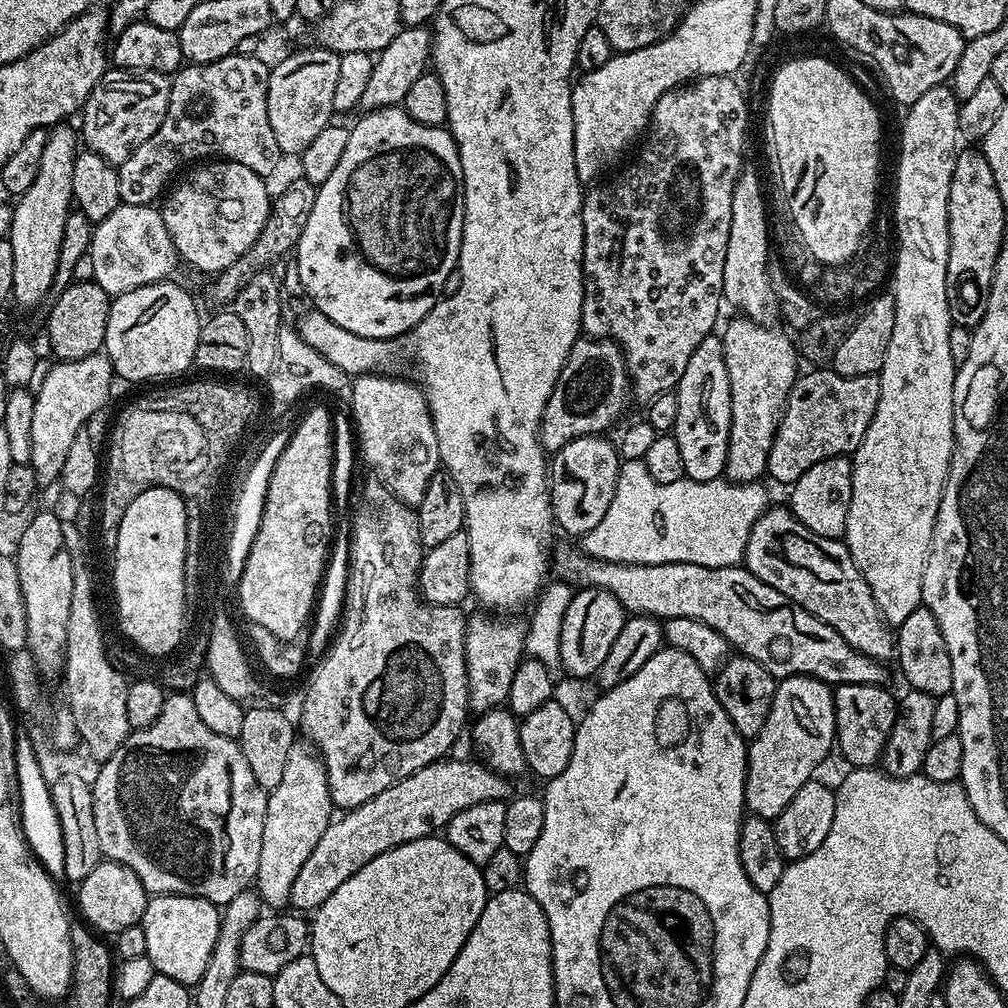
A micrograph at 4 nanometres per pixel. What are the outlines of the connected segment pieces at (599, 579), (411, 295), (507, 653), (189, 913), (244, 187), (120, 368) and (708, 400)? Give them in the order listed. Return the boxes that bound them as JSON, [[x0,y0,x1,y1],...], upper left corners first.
[[550,544,888,686],[294,106,464,340],[464,616,526,714],[144,895,221,986],[162,158,270,274],[102,279,202,380],[674,335,730,482]]

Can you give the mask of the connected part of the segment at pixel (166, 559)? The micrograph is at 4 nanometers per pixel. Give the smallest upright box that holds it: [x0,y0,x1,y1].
[112,488,187,657]

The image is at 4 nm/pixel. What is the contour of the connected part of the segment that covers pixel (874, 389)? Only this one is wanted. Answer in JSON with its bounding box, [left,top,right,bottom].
[767,366,879,486]

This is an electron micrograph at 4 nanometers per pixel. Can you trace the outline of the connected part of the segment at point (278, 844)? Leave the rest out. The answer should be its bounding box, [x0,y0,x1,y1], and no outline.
[254,743,334,910]

